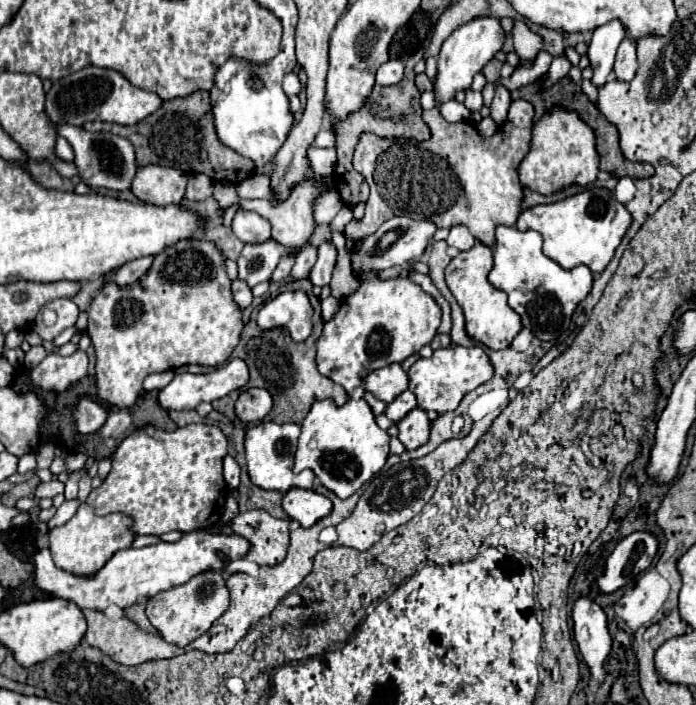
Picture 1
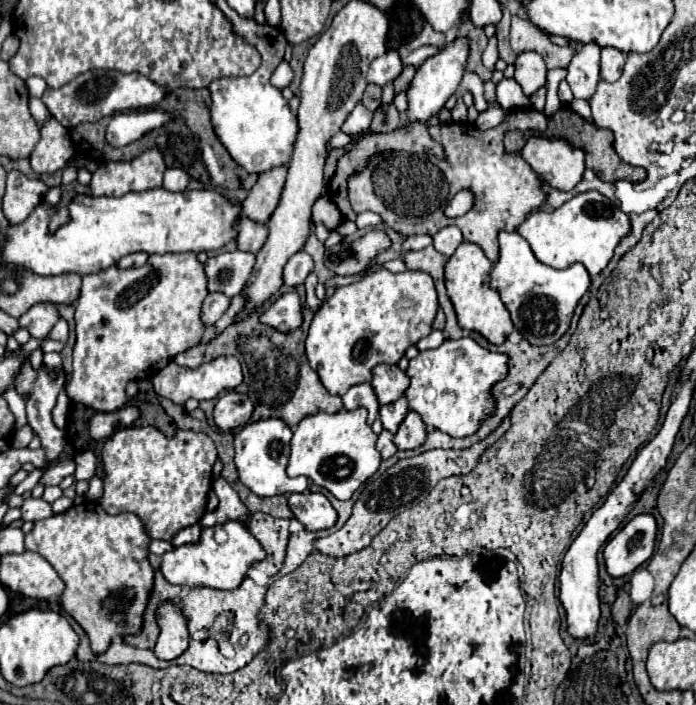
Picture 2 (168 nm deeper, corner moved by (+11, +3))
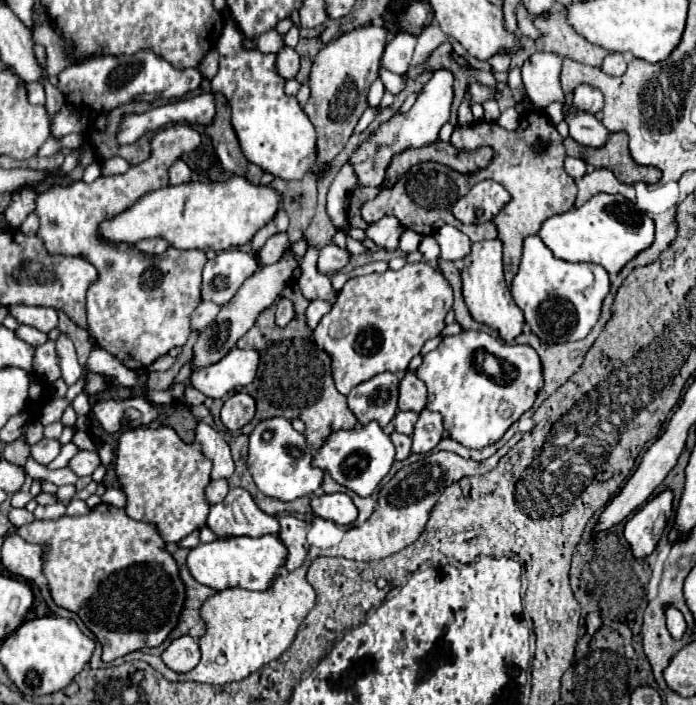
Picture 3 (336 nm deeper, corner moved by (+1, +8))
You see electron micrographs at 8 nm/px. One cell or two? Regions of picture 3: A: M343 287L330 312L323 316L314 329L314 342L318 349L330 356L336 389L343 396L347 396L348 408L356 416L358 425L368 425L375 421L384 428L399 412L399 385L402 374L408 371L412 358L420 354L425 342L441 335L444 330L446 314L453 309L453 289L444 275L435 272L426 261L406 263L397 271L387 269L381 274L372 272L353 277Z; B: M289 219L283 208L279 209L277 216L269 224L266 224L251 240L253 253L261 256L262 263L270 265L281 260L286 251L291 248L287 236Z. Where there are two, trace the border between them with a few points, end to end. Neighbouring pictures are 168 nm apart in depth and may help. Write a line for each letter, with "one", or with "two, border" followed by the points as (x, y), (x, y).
A: two, border (401, 374), (393, 371), (382, 371), (359, 383), (347, 395)
B: two, border (286, 233), (278, 232), (273, 235), (256, 252)

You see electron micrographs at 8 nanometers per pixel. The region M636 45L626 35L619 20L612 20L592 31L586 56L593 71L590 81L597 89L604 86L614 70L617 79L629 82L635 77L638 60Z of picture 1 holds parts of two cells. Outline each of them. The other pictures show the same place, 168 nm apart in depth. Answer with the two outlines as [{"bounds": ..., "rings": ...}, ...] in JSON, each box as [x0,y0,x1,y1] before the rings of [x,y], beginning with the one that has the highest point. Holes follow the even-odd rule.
[{"bounds":[586,20,626,89],"rings":[[[619,20],[607,22],[592,31],[586,56],[593,71],[590,81],[597,89],[608,82],[607,76],[614,70],[617,49],[625,37],[626,30]]]},{"bounds":[614,37,638,82],"rings":[[[625,37],[619,44],[614,63],[614,73],[617,79],[629,82],[635,77],[638,69],[635,48],[635,43],[629,37]]]}]

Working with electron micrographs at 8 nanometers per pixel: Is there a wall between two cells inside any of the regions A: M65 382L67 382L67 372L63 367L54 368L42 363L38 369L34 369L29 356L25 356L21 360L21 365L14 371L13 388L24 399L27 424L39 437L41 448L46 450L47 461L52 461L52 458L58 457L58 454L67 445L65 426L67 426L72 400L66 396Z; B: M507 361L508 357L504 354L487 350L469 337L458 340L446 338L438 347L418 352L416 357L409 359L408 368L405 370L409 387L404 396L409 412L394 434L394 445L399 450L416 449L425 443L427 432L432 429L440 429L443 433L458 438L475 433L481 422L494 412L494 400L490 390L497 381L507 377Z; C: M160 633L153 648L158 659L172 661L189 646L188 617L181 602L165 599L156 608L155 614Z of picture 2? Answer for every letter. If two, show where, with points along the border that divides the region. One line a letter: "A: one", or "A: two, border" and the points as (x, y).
A: two, border (63, 388), (52, 409), (51, 419), (59, 428), (64, 430)
B: two, border (409, 410), (413, 410), (419, 416), (428, 430)
C: one

